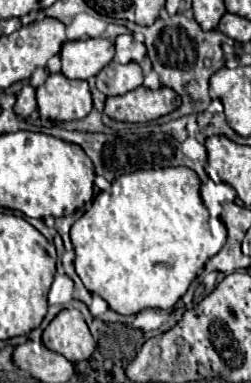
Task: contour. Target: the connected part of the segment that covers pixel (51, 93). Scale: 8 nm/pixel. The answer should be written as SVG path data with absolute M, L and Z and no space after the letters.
M63 73L49 75L47 81L37 87L37 107L43 119L83 119L91 111L89 85L81 79L67 79Z

